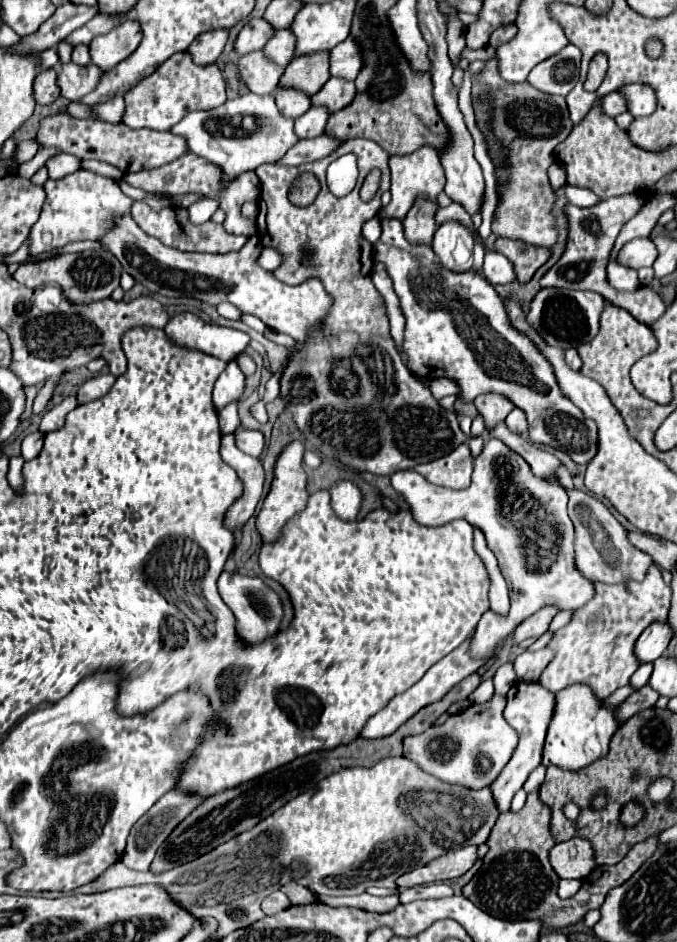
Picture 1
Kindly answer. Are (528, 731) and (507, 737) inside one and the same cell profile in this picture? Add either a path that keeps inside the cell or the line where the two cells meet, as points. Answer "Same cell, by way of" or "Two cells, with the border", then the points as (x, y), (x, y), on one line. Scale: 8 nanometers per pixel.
Two cells, with the border (490, 786), (511, 760), (519, 742), (517, 730), (507, 723), (504, 716), (506, 695)

